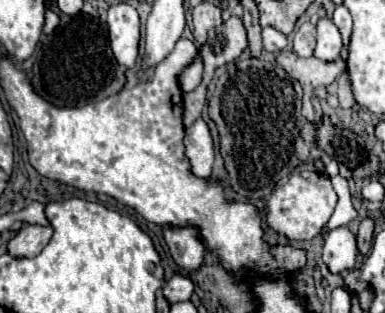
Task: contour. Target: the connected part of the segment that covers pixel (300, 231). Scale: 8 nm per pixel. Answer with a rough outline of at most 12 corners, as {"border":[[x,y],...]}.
{"border":[[294,172],[268,198],[264,224],[312,240],[338,196],[328,176]]}

